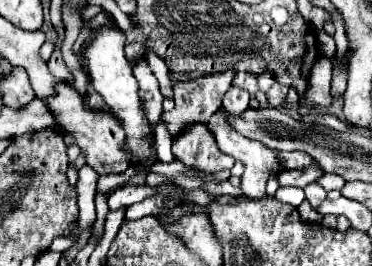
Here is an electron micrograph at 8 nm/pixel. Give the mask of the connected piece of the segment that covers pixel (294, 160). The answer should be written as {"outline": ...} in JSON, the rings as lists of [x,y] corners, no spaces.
{"outline":[[[284,151],[284,167],[286,169],[298,169],[298,167],[306,167],[306,165],[318,165],[318,163],[316,163],[316,159],[312,159],[306,153],[300,151],[286,153]]]}

